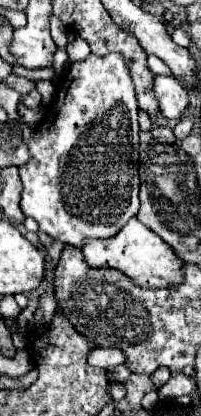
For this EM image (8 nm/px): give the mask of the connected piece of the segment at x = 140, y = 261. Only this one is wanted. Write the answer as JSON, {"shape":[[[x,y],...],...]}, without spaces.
{"shape":[[[131,219],[113,239],[89,239],[83,247],[85,261],[91,267],[113,267],[143,287],[173,287],[183,283],[183,261],[175,251],[139,219]]]}

